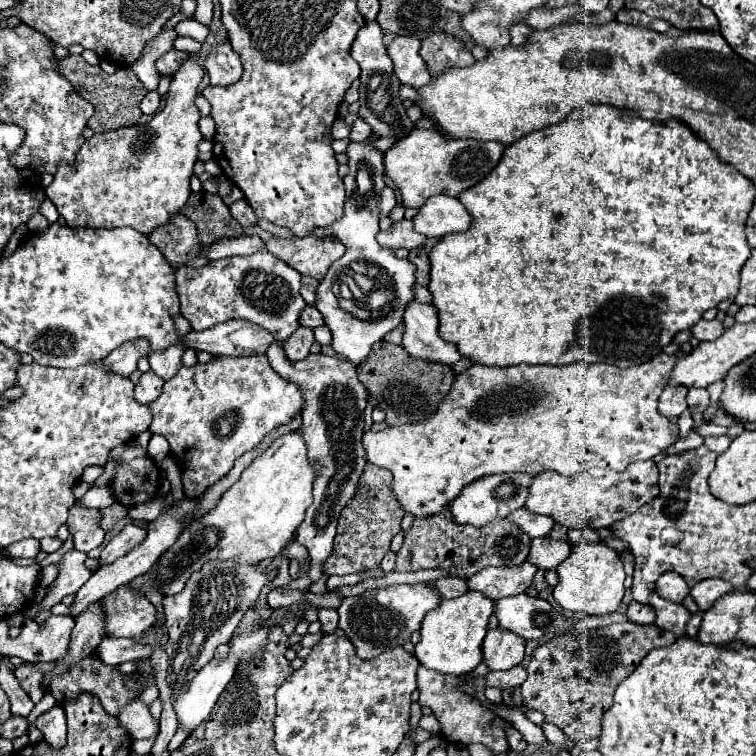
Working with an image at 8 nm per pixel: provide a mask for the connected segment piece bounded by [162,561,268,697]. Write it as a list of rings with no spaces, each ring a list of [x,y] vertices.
[[[212,561],[196,571],[182,593],[166,597],[166,629],[168,629],[168,683],[172,697],[182,693],[196,673],[214,657],[218,645],[228,643],[236,625],[248,607],[254,605],[262,587],[268,583],[266,573],[254,569],[254,565],[238,565],[236,561]]]

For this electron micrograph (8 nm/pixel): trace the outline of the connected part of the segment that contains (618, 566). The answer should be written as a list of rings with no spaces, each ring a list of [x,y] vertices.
[[[578,543],[570,557],[558,565],[558,585],[554,587],[554,599],[558,605],[572,613],[588,615],[612,615],[618,611],[624,597],[624,567],[620,555],[604,543]]]

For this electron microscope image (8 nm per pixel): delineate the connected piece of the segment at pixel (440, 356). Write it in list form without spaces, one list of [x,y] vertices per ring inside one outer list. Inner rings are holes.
[[[410,303],[404,313],[404,349],[424,361],[454,365],[462,359],[458,347],[454,343],[442,341],[438,333],[438,311],[434,305]]]

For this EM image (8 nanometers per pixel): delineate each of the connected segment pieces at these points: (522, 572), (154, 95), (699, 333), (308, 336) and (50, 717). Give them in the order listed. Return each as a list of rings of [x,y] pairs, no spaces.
[[[526,561],[516,567],[488,567],[468,579],[472,591],[482,591],[492,601],[498,601],[508,595],[524,593],[536,575],[536,565]]]
[[[150,91],[150,93],[146,93],[146,97],[142,99],[140,109],[142,109],[144,115],[152,115],[152,113],[156,113],[158,105],[160,105],[160,95],[158,95],[158,91]]]
[[[700,319],[696,325],[692,325],[692,335],[694,335],[698,341],[714,341],[714,339],[718,339],[722,333],[724,333],[724,327],[722,327],[722,323],[716,321],[716,319],[712,319],[712,321]]]
[[[300,327],[292,337],[284,341],[284,351],[290,361],[304,361],[310,355],[310,347],[314,343],[314,333],[310,327]]]
[[[54,705],[48,713],[36,719],[36,727],[42,731],[44,741],[52,749],[62,749],[66,745],[66,717],[60,705]]]

